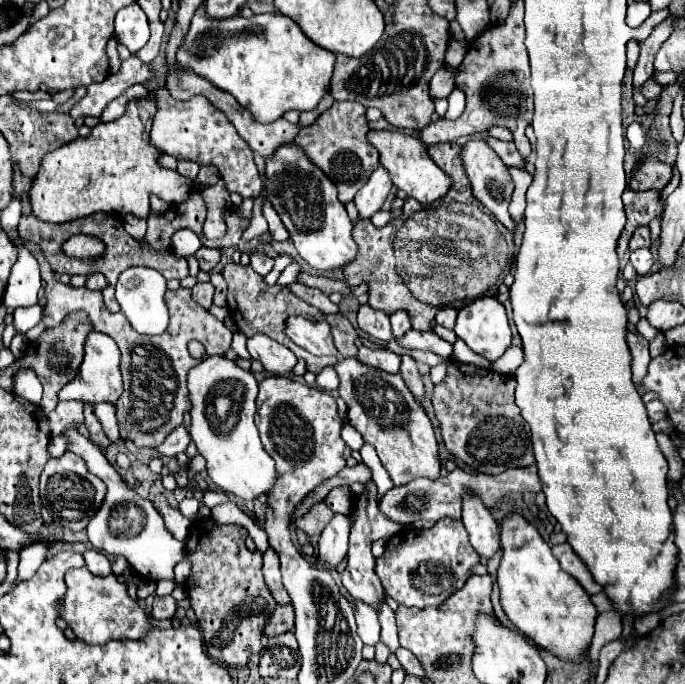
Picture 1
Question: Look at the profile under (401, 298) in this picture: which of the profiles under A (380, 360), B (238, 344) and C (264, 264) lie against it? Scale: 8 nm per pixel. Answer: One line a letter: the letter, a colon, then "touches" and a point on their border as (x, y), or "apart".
A: apart
B: apart
C: apart

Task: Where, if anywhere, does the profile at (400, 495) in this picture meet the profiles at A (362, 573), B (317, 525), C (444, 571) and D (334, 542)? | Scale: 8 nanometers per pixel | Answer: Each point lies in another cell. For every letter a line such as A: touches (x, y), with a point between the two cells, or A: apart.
A: touches (388, 516)
B: apart
C: touches (449, 518)
D: apart

